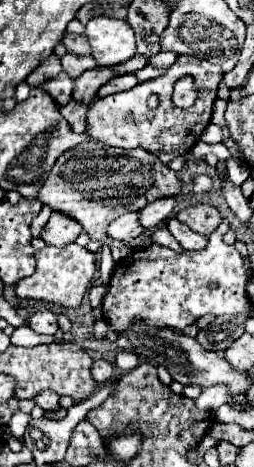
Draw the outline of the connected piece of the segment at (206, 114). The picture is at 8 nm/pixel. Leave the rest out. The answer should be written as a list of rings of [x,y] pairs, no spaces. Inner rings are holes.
[[[182,54],[162,76],[158,76],[154,80],[140,82],[128,92],[110,94],[110,96],[94,102],[88,110],[88,130],[86,132],[90,134],[92,140],[98,140],[106,146],[118,146],[118,148],[126,148],[126,150],[144,148],[144,150],[156,154],[164,164],[168,164],[172,158],[188,152],[200,140],[202,130],[210,122],[212,106],[216,100],[216,90],[218,90],[220,80],[222,80],[222,70],[218,66],[214,66],[212,62],[208,62],[204,58]],[[188,74],[196,80],[196,88],[200,94],[198,94],[198,100],[194,102],[192,108],[182,110],[172,104],[170,96],[172,96],[174,82],[182,76],[188,76]],[[150,94],[160,96],[160,104],[156,110],[148,110],[148,106],[146,106],[146,100]],[[126,114],[134,116],[132,124],[124,122]]]

